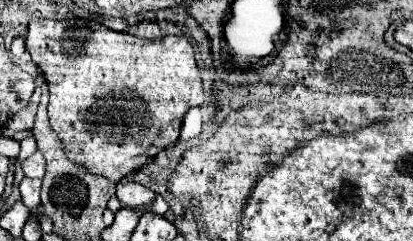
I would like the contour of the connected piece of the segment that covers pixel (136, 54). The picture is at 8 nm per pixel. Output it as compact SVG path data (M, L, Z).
M43 19L29 25L25 49L47 79L49 123L61 139L69 161L75 161L89 173L105 175L113 183L119 183L127 173L139 169L159 151L177 143L185 113L205 101L193 47L185 37L169 35L147 41L111 31L97 23L83 23L71 29L69 21Z

